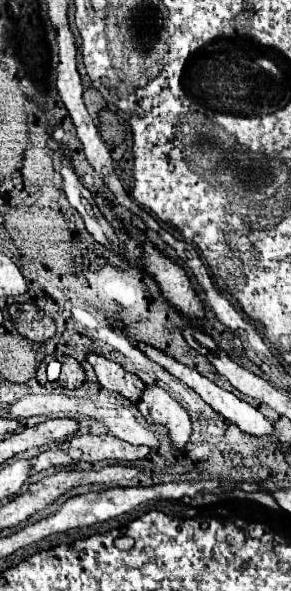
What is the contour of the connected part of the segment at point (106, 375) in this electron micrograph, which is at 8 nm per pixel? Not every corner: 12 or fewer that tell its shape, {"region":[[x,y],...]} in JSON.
{"region":[[87,354],[103,388],[139,400],[143,382],[121,364]]}

